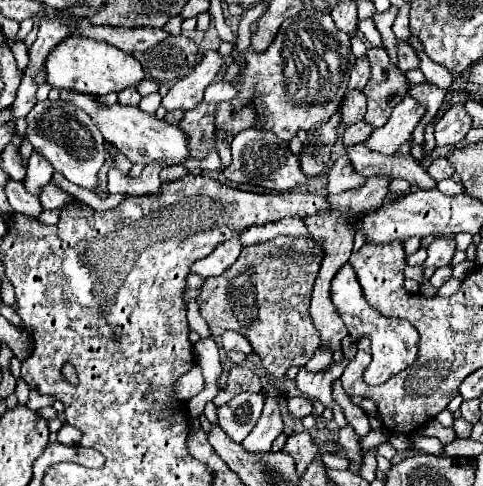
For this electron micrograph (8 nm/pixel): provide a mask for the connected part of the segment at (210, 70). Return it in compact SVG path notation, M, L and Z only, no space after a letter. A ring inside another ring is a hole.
M217 50L205 52L201 62L193 68L189 76L175 82L171 90L163 96L161 106L165 110L191 110L203 100L205 88L223 72L223 56Z

